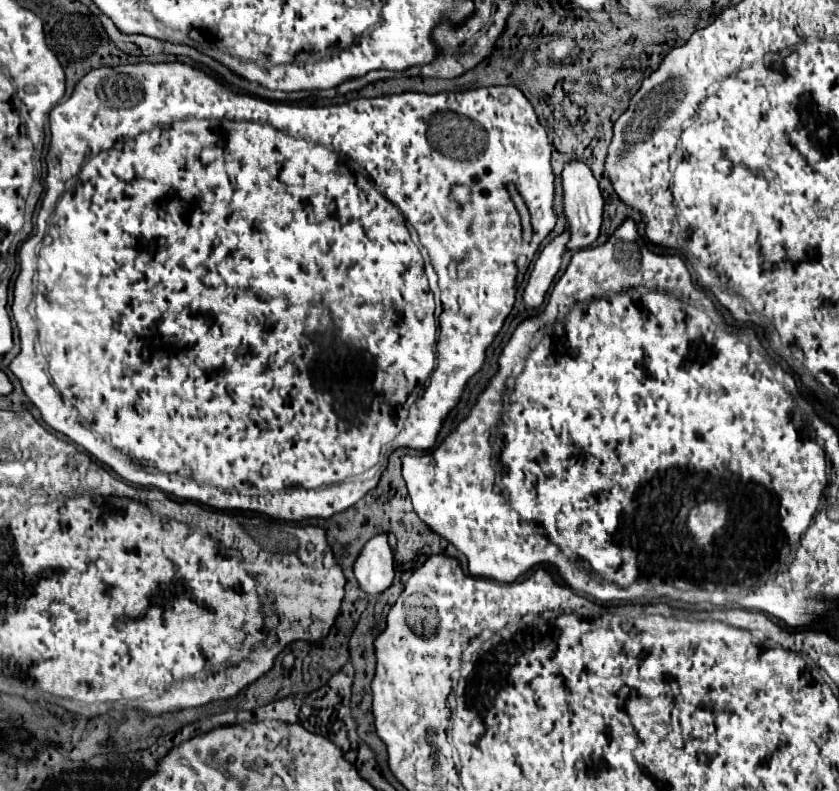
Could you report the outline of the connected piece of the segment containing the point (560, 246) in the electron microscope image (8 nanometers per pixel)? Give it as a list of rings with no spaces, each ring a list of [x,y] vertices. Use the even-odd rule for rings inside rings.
[[[564,231],[558,237],[554,237],[540,253],[538,261],[534,263],[534,269],[530,273],[530,281],[528,287],[524,291],[524,303],[526,307],[536,309],[538,305],[542,305],[544,295],[552,283],[552,279],[556,277],[556,273],[560,271],[562,265],[562,255],[566,251],[566,243],[570,239],[570,233]]]

